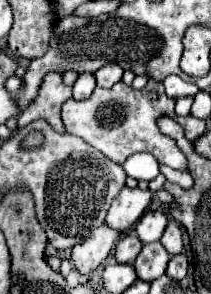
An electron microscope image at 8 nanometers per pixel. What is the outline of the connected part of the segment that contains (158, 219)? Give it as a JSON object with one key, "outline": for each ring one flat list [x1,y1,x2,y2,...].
{"outline":[[148,209,142,219,136,223,136,233,140,237,142,243,154,243,154,241,160,241,164,229,168,225,168,217,162,209]]}

